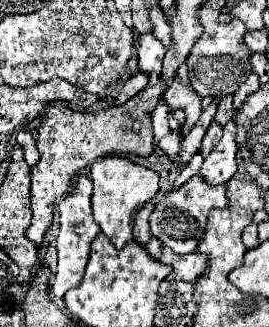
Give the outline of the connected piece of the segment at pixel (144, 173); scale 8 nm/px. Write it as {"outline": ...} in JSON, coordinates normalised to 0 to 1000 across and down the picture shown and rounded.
{"outline":[[[379,480],[335,517],[335,547],[349,560],[342,645],[379,713],[416,737],[431,761],[454,761],[491,731],[491,694],[506,645],[535,633],[595,578],[587,529],[476,492],[468,480]]]}

